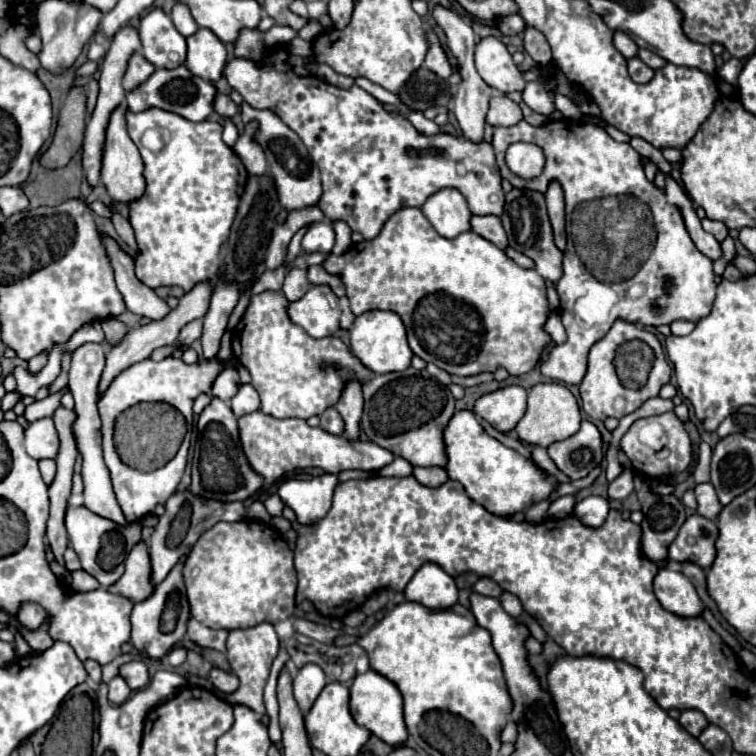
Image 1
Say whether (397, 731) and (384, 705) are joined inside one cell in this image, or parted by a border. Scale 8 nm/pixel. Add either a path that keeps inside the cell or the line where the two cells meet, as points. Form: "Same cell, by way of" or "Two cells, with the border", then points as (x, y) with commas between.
Same cell, by way of (395, 718)

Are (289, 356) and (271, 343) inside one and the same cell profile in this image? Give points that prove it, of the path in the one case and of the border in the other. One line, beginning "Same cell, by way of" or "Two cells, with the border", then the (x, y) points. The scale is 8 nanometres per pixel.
Same cell, by way of (279, 353)

